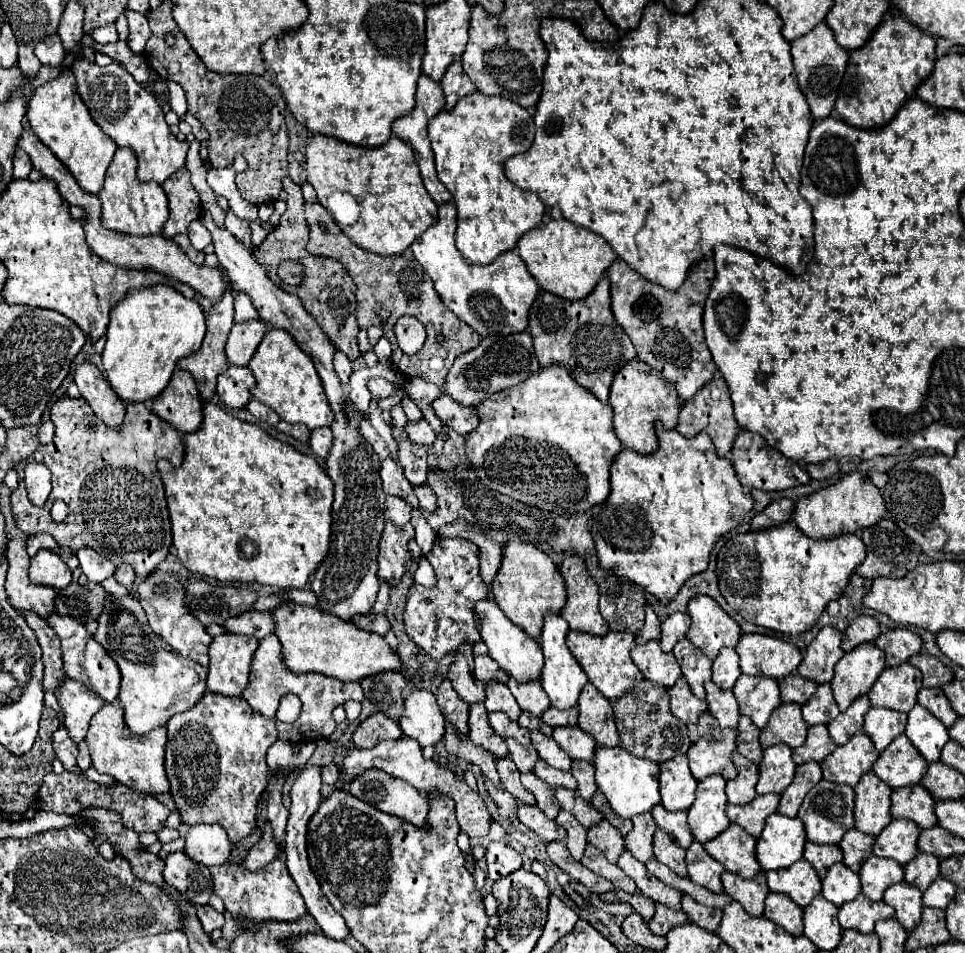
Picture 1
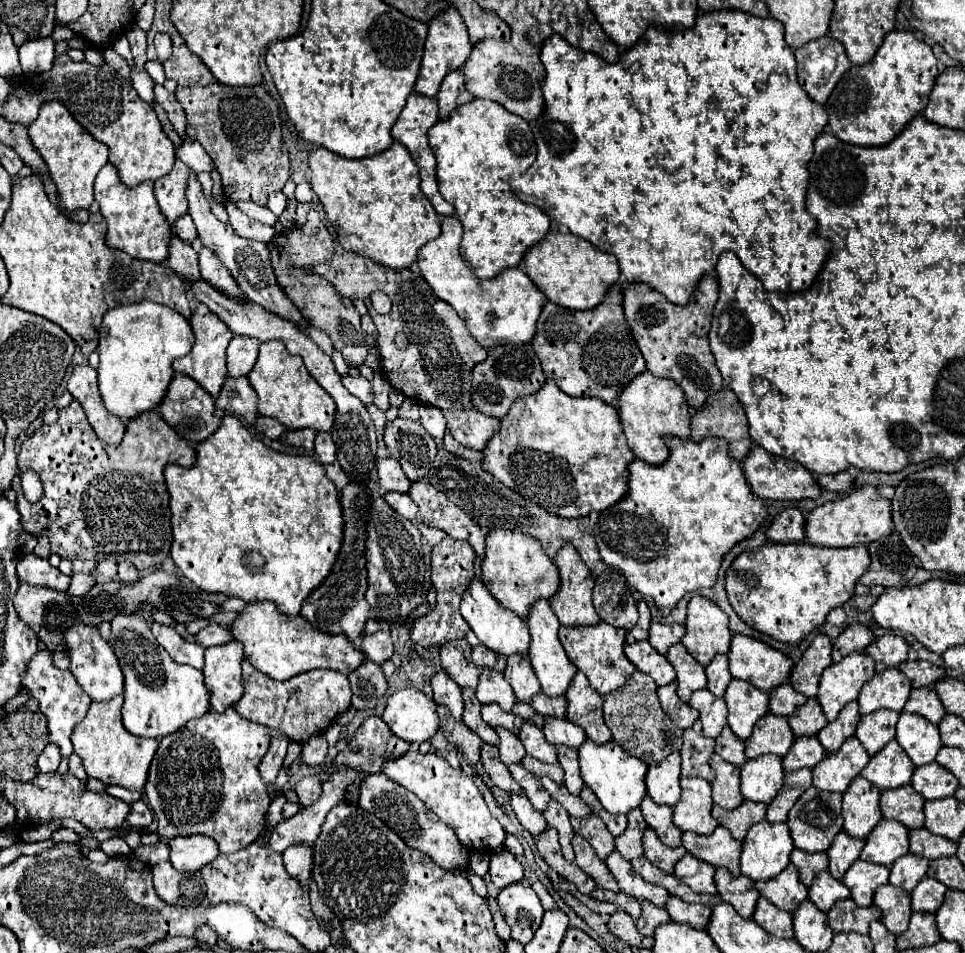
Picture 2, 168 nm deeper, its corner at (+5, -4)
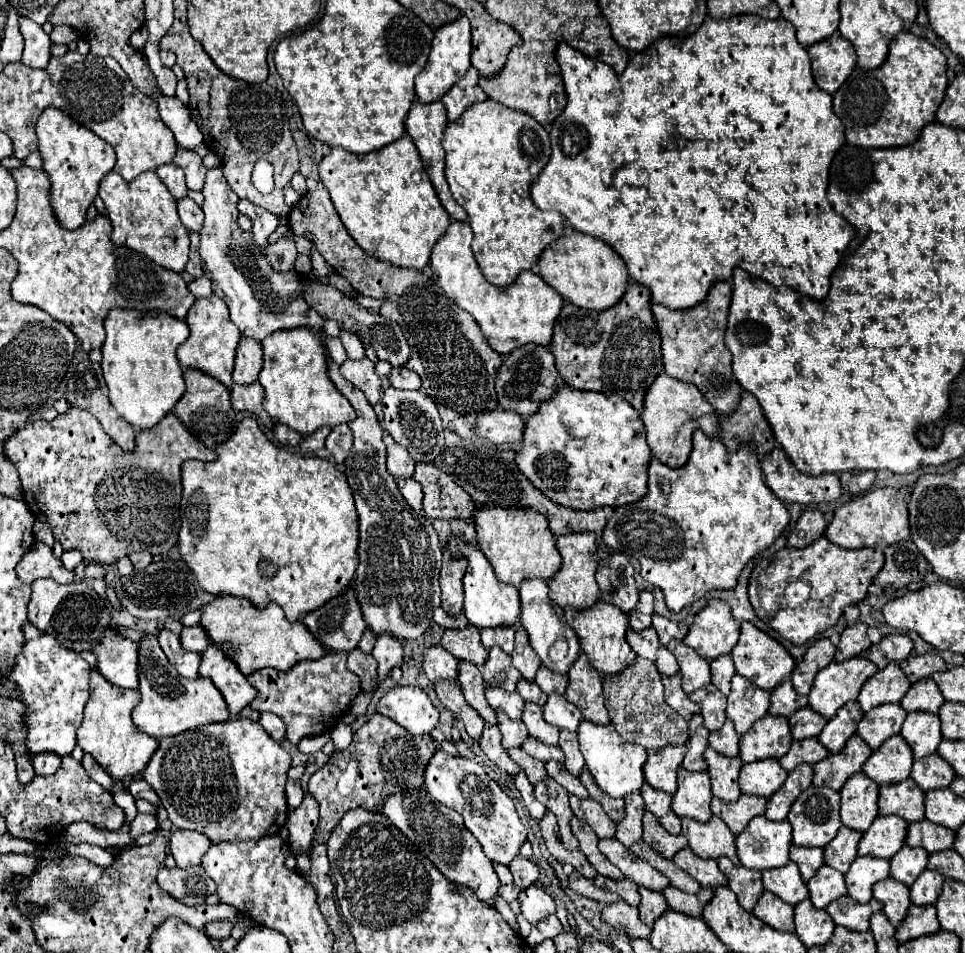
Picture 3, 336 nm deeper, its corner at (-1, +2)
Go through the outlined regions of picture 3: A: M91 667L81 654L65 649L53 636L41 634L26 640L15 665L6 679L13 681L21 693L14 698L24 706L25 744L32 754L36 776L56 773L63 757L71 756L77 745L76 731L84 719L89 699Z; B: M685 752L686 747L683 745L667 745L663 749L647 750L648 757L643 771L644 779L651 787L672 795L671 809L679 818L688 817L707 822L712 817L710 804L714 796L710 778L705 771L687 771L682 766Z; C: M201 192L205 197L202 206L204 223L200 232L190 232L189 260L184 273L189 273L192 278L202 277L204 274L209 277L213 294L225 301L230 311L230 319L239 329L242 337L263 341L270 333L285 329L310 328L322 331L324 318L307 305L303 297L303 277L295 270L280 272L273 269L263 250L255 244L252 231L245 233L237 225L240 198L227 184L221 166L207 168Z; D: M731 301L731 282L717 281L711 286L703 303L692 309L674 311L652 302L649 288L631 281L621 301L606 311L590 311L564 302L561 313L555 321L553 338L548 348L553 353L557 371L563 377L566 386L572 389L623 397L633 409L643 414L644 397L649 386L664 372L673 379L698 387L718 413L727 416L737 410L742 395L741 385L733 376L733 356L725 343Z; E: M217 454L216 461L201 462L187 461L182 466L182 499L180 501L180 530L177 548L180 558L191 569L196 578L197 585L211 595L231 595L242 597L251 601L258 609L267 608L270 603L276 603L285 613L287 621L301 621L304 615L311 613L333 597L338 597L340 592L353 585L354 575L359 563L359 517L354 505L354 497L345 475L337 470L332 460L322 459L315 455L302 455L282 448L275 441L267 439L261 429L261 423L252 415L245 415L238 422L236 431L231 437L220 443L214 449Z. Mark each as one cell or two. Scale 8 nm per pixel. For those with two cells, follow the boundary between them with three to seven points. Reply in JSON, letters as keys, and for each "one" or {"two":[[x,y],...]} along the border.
{"A":{"two":[[32,756],[39,752],[47,751],[54,752],[61,758]]},"B":{"two":[[681,765],[677,769],[677,788],[673,795]]},"C":{"two":[[200,232],[198,254],[203,264],[204,273]]},"D":{"two":[[652,302],[651,311],[660,337],[664,371]]},"E":"one"}

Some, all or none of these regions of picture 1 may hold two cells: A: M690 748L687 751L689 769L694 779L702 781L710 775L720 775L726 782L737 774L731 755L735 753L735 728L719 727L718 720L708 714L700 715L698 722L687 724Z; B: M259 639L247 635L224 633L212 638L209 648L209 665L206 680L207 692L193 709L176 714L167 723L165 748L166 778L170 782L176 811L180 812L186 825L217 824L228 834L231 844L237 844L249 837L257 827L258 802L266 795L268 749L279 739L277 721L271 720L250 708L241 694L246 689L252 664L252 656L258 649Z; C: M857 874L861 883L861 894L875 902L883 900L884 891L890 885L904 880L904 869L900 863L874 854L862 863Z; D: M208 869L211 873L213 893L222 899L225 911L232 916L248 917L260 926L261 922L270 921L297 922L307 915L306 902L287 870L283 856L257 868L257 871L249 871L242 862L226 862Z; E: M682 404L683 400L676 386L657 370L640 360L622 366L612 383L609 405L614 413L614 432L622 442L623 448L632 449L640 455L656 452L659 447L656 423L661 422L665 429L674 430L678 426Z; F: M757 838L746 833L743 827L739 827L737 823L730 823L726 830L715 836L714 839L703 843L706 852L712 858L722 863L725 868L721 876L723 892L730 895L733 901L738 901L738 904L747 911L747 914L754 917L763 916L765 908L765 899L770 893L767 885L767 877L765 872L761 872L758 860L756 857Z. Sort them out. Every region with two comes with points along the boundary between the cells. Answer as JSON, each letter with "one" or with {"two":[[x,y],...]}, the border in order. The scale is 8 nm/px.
{"A":"one","B":{"two":[[207,692],[218,693],[226,697],[240,696]]},"C":"one","D":"one","E":"one","F":{"two":[[725,870],[727,869],[745,878],[750,878],[761,872]]}}

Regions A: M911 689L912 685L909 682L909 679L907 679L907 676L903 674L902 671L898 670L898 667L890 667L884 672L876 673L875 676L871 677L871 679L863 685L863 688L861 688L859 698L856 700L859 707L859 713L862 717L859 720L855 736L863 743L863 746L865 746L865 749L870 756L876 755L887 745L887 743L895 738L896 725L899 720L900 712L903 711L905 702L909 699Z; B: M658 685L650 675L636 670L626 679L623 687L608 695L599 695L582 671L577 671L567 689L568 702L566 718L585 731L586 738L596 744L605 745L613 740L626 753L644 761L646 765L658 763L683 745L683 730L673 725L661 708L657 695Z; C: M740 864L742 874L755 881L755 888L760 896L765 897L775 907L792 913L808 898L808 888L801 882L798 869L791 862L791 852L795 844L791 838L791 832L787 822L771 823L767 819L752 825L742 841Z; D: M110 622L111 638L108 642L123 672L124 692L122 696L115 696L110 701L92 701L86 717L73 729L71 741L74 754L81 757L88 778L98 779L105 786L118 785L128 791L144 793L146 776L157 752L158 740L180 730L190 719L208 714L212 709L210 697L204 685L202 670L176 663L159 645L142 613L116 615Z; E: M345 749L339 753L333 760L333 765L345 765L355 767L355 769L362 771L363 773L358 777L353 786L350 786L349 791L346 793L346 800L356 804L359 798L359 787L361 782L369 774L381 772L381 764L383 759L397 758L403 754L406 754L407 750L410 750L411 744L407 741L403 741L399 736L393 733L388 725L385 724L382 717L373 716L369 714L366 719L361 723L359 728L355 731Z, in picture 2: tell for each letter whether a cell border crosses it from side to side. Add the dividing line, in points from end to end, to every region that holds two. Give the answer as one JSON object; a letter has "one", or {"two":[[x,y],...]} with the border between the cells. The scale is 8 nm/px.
{"A":{"two":[[899,712],[889,708],[879,708],[861,715]]},"B":{"two":[[604,696],[602,717],[612,739]]},"C":{"two":[[790,862],[771,878],[755,882]]},"D":{"two":[[123,695],[121,722],[124,728],[136,736],[152,737],[157,740]]},"E":"one"}

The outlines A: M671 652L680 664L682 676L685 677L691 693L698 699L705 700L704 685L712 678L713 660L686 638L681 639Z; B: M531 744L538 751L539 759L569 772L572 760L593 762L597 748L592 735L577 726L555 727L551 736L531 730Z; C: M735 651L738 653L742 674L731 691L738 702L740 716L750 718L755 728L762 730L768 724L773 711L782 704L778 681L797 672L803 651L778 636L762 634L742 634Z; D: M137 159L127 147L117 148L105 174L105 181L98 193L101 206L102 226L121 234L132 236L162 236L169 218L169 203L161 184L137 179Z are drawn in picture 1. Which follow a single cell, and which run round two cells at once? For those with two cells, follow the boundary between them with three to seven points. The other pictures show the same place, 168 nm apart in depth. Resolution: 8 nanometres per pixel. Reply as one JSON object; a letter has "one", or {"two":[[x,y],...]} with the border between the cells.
{"A":"one","B":{"two":[[551,735],[554,741],[573,759]]},"C":{"two":[[742,674],[770,676],[778,680]]},"D":"one"}

